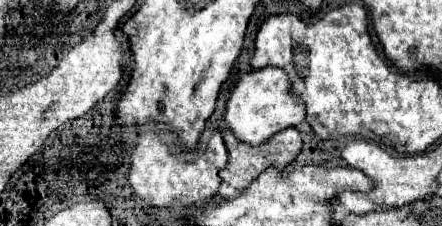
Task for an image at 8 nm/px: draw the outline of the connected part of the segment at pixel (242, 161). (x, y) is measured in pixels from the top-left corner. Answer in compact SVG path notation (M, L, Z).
M295 127L285 129L285 131L277 133L277 135L273 135L267 143L263 143L259 147L251 147L251 145L245 145L245 143L237 141L229 129L223 131L223 141L225 141L227 151L229 151L229 161L227 161L225 169L219 171L219 177L225 183L229 183L231 187L239 189L239 191L247 189L267 167L277 167L279 171L283 171L289 163L295 161L295 157L301 151L301 135L299 135L299 131Z

